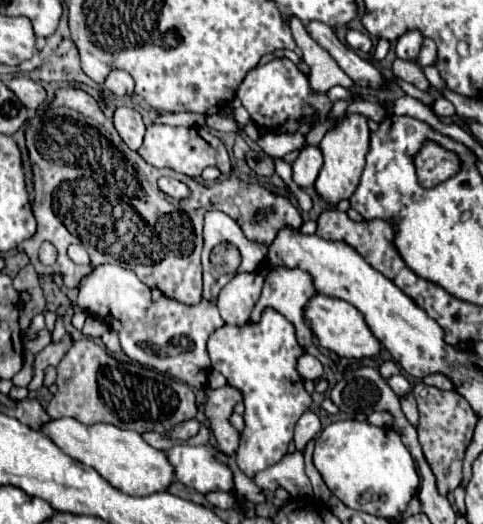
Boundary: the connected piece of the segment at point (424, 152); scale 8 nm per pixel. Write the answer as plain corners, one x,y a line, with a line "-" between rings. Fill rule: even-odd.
425,141
413,157
417,179
423,187
435,187
441,181
447,181
461,169
461,161
457,153
443,149
435,141

